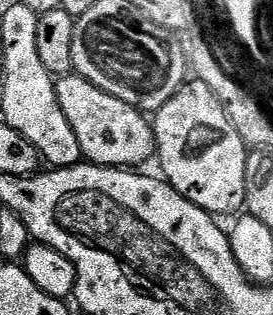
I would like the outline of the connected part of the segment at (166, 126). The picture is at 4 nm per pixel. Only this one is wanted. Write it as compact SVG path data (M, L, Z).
M197 79L184 82L173 99L156 110L152 129L155 135L157 161L160 161L164 173L162 176L183 198L189 199L195 206L201 207L214 217L231 214L234 216L246 206L246 161L249 147L237 133L223 105L209 91L205 83Z

